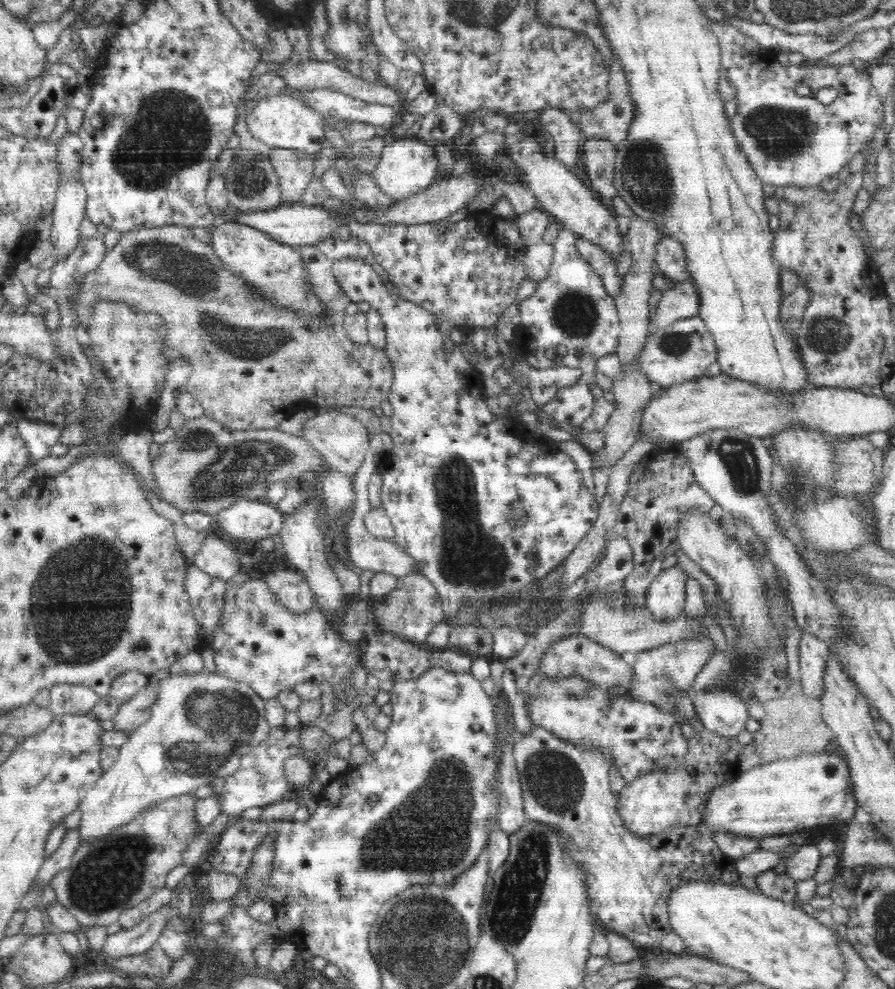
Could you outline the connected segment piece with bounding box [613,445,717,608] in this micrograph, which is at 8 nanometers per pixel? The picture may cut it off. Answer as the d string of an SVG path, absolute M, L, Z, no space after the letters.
M675 445L656 446L634 468L622 502L613 535L628 540L633 552L632 572L625 578L623 590L627 603L645 607L646 590L662 570L668 546L677 541L677 521L680 512L708 513L717 502L696 481L683 452Z

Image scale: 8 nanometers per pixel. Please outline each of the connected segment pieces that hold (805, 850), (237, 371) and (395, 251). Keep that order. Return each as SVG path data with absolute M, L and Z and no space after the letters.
M815 844L799 846L797 852L786 860L785 874L796 882L815 879L822 857Z
M163 226L152 228L139 228L138 230L126 231L121 234L120 240L112 248L112 250L106 251L102 262L91 271L88 271L83 276L83 281L77 286L77 291L73 296L73 310L75 310L77 316L77 326L87 329L88 320L94 316L94 304L98 300L107 300L108 302L123 302L136 312L154 313L160 316L164 321L165 327L170 331L170 338L168 338L168 344L174 342L174 346L170 344L170 350L168 356L184 356L191 365L192 372L189 379L186 382L186 390L191 396L194 396L196 400L200 401L202 407L204 407L204 417L209 417L222 425L225 429L230 431L238 430L254 430L254 429L277 429L279 424L286 420L288 416L299 412L300 410L306 410L306 408L316 411L322 411L325 407L328 410L335 411L338 407L359 407L363 409L377 409L386 407L389 404L389 395L391 392L391 384L393 383L394 371L392 363L386 355L386 351L380 348L374 348L370 343L358 344L350 340L350 337L346 335L346 329L344 329L344 310L351 303L351 300L346 296L346 293L342 291L340 285L337 283L336 277L333 273L332 261L317 247L317 245L298 245L297 251L300 253L303 260L303 268L305 268L305 279L309 282L311 290L313 290L314 296L320 299L320 302L327 308L328 311L324 311L317 317L312 317L309 321L302 319L296 311L292 311L290 307L278 307L278 305L272 305L268 301L264 300L264 297L260 297L254 289L248 287L248 283L244 281L242 275L238 273L232 273L224 261L214 252L214 247L207 243L201 242L192 229L184 226Z
M490 210L488 211L477 211L468 212L463 220L456 223L449 224L446 228L441 228L436 223L424 223L415 225L382 225L376 223L362 223L356 222L349 218L349 213L347 214L348 220L344 219L344 225L348 226L351 230L352 236L363 240L371 250L370 260L377 262L384 268L386 274L388 274L390 280L392 280L393 288L398 295L398 298L402 300L407 300L408 302L414 303L416 306L425 308L430 314L434 315L437 322L442 323L443 321L448 321L456 324L460 329L465 325L472 328L475 326L483 327L484 329L495 326L498 320L500 320L500 314L508 308L511 304L516 303L516 294L518 294L518 288L520 282L527 278L526 267L524 266L523 260L527 251L527 244L524 243L520 231L518 231L518 225L515 221L508 221L503 217L494 215Z

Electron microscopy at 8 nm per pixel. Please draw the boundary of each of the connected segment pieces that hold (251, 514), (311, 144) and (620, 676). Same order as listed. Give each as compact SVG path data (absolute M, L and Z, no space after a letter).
M238 499L216 514L216 524L223 538L262 540L281 532L285 515L266 499Z
M270 93L266 98L260 99L252 112L246 116L246 125L254 138L271 148L302 150L309 157L315 157L324 146L324 124L323 116L318 111L288 94Z
M578 634L552 643L544 651L544 656L535 670L535 675L538 677L548 677L548 679L580 677L604 689L624 686L627 690L632 686L632 674L634 674L632 667L622 659L620 653Z

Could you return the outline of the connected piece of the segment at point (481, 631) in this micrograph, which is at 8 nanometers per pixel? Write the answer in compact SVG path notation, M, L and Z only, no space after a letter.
M452 625L448 648L468 653L474 658L493 653L493 633L480 625Z

